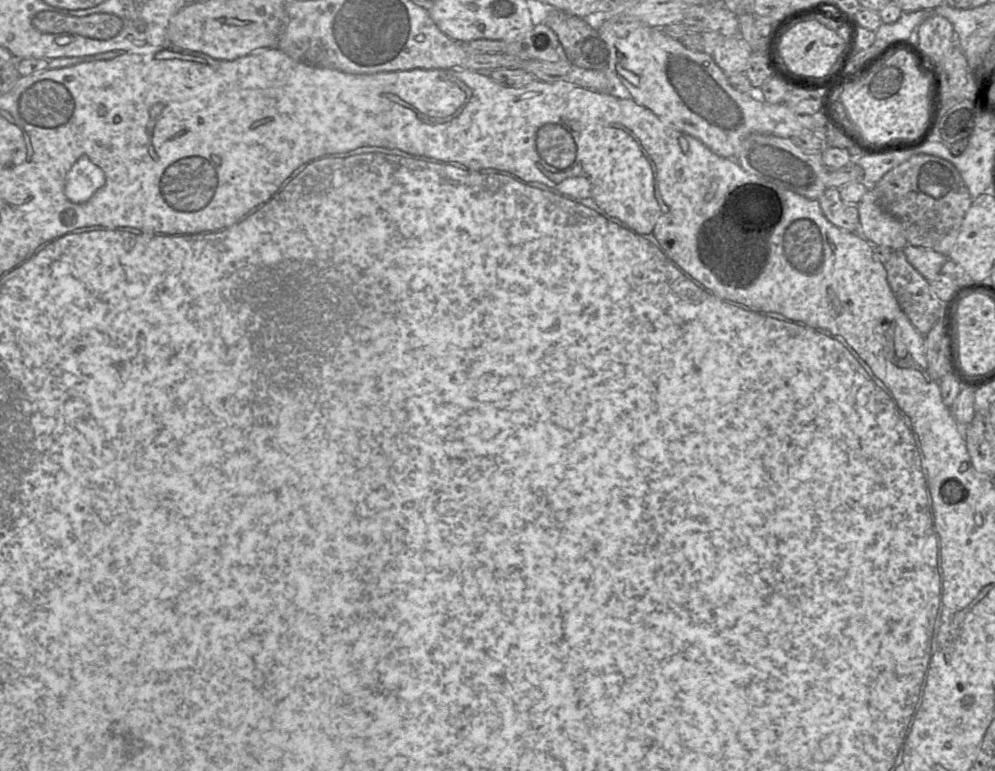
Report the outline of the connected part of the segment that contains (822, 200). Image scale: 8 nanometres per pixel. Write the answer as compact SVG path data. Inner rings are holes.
M827 189L817 201L829 222L847 232L859 234L857 204L843 202L839 195L839 189Z

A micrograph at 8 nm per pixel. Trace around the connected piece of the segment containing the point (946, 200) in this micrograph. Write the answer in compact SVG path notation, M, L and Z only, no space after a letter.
M932 155L912 156L887 172L871 188L883 209L901 222L908 245L929 248L944 255L954 245L974 200L955 166Z

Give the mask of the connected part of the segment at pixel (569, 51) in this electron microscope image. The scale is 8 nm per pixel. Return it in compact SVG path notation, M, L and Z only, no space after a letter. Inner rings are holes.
M553 10L542 24L558 36L568 57L567 63L604 71L608 61L608 50L597 31L600 19L580 18Z

